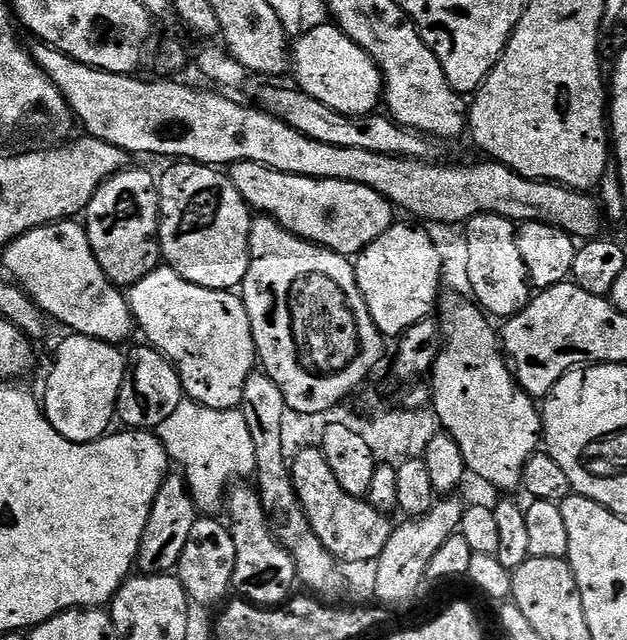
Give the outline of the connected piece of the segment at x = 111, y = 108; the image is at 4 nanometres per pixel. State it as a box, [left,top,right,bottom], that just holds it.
[28,40,604,240]

